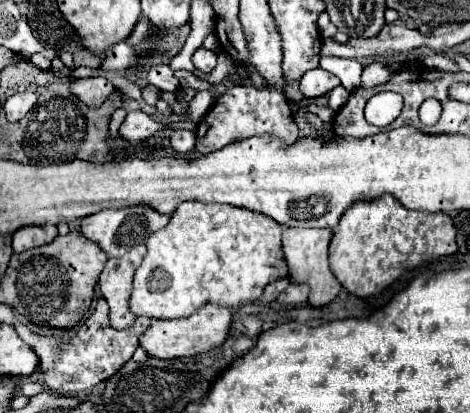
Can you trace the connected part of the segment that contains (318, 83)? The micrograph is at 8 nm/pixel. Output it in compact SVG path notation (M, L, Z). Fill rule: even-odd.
M318 67L318 69L304 73L304 77L300 79L300 91L304 93L304 97L314 99L314 97L322 97L322 95L330 93L334 87L338 87L340 84L334 75L326 73Z

